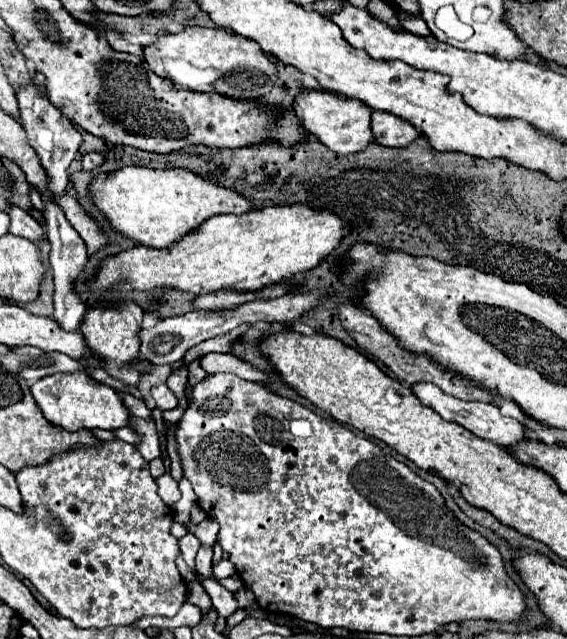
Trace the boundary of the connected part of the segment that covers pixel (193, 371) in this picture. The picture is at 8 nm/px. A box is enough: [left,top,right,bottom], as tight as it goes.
[185,357,207,403]

